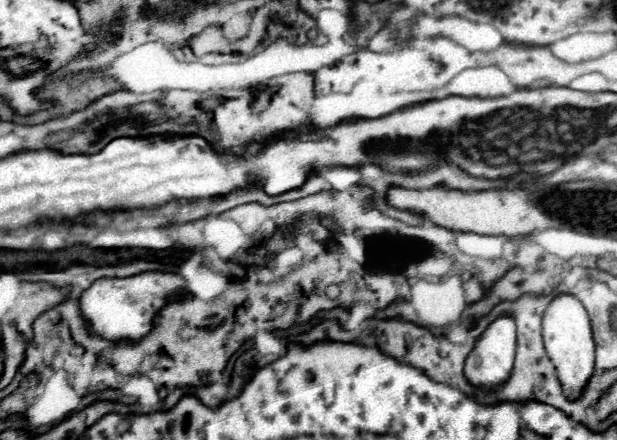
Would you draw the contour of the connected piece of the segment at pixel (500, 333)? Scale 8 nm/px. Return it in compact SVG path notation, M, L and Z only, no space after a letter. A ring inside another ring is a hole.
M502 316L498 320L494 320L488 330L480 336L480 340L476 342L476 348L470 352L470 356L466 358L466 380L476 386L476 388L484 388L484 390L496 390L504 384L504 380L508 380L512 366L514 366L514 352L516 352L516 324L512 318Z

